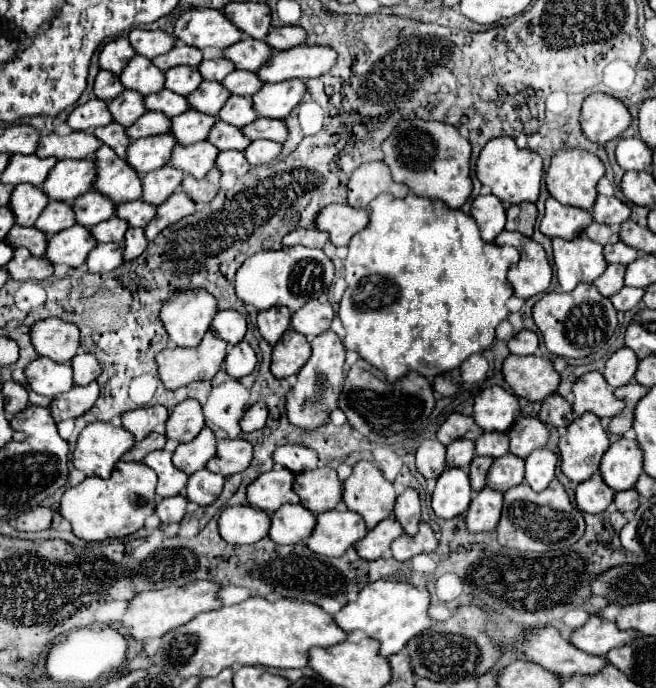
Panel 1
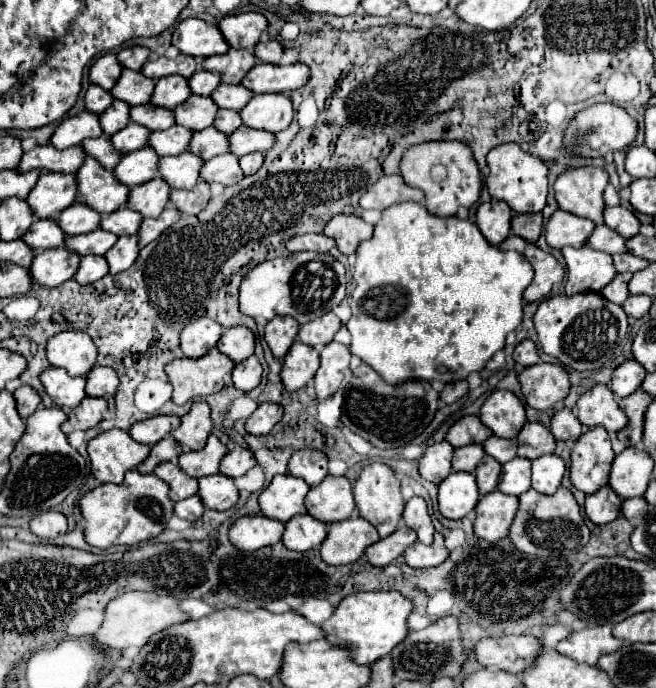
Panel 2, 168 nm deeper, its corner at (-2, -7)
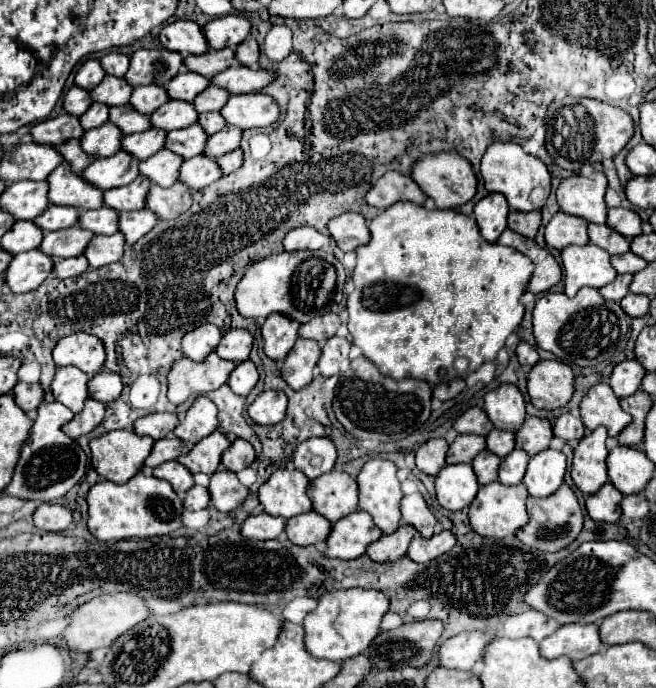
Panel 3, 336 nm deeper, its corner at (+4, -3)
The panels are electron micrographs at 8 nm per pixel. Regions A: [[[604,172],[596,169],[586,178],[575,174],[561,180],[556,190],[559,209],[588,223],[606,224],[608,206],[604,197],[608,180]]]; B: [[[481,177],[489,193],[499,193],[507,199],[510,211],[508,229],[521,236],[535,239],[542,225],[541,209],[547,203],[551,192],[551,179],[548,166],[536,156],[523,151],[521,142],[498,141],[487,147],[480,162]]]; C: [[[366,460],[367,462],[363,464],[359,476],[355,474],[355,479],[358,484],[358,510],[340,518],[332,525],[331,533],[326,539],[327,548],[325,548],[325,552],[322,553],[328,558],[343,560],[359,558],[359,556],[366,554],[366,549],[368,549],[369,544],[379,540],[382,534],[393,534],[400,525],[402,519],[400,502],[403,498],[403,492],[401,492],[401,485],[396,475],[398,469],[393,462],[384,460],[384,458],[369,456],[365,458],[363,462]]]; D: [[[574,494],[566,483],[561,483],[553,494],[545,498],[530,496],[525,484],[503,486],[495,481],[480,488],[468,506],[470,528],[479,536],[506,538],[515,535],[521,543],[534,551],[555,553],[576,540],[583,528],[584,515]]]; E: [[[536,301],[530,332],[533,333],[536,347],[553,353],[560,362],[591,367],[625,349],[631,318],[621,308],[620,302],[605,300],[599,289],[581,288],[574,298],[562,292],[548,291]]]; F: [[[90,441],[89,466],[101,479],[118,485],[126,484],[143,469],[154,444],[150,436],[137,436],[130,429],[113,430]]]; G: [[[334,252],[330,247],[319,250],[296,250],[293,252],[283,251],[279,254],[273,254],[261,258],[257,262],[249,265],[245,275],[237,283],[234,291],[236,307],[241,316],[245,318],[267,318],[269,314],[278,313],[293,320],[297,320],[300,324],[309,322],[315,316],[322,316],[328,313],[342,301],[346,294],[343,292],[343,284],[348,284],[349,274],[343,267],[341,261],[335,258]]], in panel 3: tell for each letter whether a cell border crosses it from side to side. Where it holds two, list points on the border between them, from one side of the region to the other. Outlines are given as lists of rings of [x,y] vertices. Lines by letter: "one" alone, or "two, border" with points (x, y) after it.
A: one
B: two, border (510, 209), (520, 211), (539, 210)
C: two, border (358, 509), (366, 511), (382, 533)
D: two, border (529, 495), (525, 500), (528, 519), (515, 534)
E: one
F: one
G: one

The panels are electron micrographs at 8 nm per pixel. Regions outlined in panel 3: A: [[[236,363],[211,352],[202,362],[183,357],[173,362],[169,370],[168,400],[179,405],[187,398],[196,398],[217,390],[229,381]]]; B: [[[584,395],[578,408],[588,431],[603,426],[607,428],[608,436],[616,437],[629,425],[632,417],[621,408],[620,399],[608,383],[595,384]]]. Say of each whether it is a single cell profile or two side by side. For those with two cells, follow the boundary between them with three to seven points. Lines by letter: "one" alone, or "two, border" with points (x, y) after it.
A: one
B: one

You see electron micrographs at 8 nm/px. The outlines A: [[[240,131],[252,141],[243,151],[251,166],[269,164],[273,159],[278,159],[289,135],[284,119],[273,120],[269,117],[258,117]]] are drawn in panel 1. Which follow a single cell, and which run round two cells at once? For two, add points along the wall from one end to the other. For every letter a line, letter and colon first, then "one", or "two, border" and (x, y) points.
A: two, border (252, 142), (264, 138), (282, 144)

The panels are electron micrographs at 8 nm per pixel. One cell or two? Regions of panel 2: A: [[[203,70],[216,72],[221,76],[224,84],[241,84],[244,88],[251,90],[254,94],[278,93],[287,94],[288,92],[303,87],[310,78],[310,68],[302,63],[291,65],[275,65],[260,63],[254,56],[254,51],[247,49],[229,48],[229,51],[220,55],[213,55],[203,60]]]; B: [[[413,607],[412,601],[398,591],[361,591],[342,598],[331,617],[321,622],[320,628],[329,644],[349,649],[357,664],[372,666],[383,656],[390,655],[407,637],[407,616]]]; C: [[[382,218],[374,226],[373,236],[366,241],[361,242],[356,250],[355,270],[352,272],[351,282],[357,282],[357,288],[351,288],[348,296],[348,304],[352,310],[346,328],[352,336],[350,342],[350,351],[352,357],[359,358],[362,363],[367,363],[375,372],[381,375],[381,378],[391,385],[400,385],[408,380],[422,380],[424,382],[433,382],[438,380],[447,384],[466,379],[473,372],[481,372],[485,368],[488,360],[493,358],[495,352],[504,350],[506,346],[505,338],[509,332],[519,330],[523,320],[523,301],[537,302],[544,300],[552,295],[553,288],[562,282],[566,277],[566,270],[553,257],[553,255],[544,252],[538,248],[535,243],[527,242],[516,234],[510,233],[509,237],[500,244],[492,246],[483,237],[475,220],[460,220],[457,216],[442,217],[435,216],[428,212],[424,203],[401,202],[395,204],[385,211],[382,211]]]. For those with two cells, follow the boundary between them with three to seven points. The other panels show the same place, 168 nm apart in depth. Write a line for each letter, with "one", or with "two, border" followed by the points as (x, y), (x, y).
A: two, border (258, 61), (240, 80), (240, 83)
B: one
C: two, border (497, 247), (519, 251), (531, 264), (534, 274), (522, 294), (524, 300)

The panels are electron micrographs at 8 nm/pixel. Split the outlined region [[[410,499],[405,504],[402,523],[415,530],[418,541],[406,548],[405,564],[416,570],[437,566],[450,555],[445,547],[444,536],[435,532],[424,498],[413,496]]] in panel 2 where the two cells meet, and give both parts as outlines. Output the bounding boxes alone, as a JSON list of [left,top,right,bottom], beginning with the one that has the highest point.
[[402,496,435,545],[404,532,450,569]]

